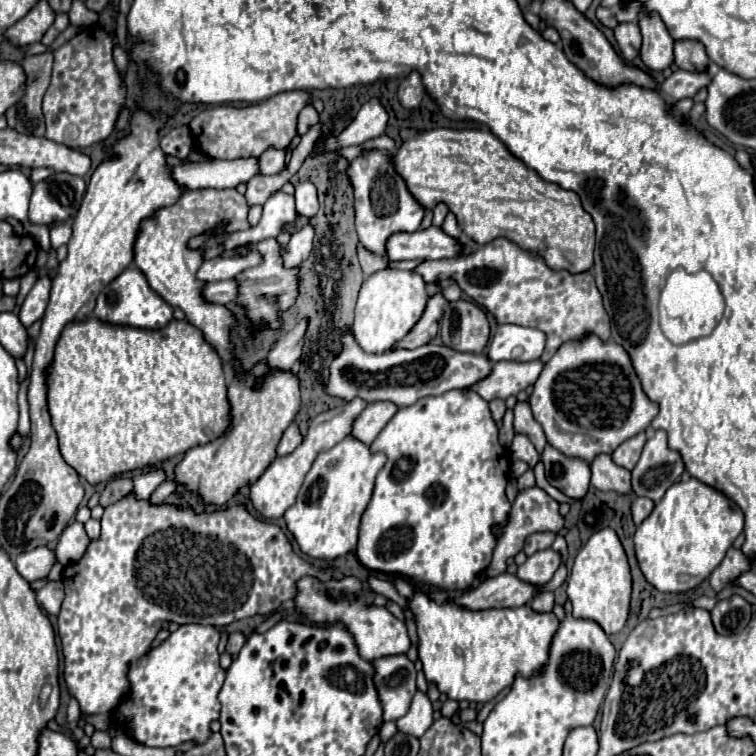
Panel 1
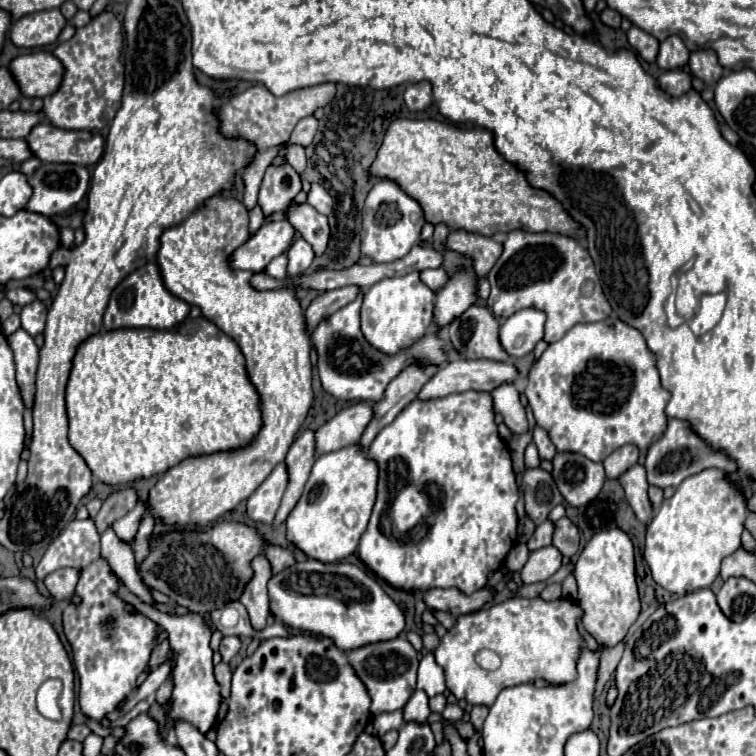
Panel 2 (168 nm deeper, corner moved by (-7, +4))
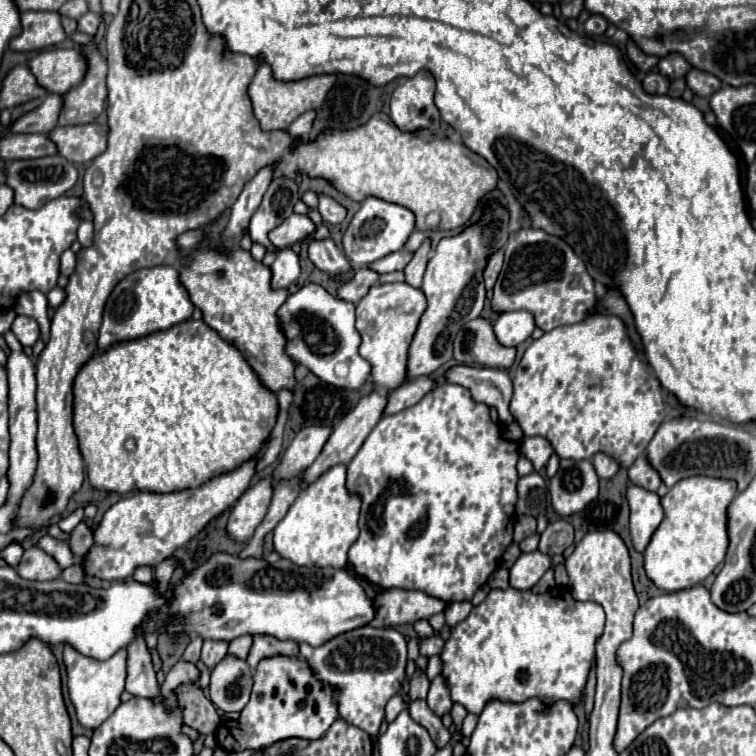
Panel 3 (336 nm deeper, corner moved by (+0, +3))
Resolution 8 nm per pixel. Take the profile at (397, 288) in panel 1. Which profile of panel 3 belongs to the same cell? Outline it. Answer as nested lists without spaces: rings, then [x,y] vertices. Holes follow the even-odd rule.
[[[407,283],[375,285],[357,303],[357,331],[361,335],[359,355],[371,363],[371,379],[381,389],[397,389],[407,383],[407,351],[417,331],[417,321],[425,313],[425,295]]]

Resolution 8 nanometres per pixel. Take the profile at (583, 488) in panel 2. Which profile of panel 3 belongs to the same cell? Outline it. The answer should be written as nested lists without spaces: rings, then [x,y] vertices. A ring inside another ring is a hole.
[[[561,459],[559,471],[555,477],[549,481],[549,495],[551,495],[551,505],[557,515],[569,517],[573,513],[579,513],[589,505],[589,501],[595,501],[599,493],[599,477],[593,469],[591,461],[573,461],[573,459]]]

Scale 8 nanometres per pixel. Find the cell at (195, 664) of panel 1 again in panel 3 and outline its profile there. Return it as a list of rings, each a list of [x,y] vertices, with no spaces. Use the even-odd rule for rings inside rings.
[[[73,565],[63,570],[61,578],[68,583],[85,584],[85,572],[80,565]]]

